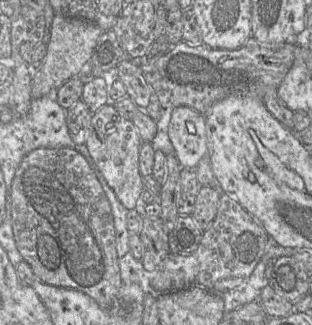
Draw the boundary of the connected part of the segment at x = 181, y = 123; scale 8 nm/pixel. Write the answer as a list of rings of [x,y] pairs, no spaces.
[[[186,106],[172,110],[168,127],[170,141],[183,168],[195,169],[208,154],[204,114]]]

